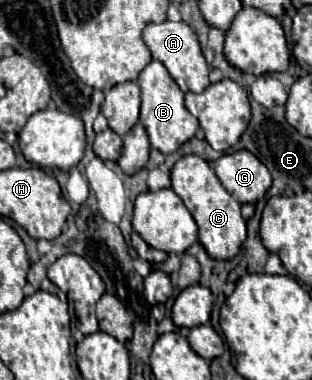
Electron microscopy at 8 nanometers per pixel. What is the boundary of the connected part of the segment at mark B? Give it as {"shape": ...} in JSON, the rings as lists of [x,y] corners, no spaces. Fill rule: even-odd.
{"shape":[[[150,61],[142,69],[142,73],[138,77],[138,85],[140,93],[142,93],[140,123],[144,125],[144,129],[150,137],[150,145],[164,155],[176,153],[180,149],[180,145],[190,141],[200,127],[196,117],[190,115],[190,111],[184,107],[184,93],[180,91],[180,87],[176,85],[176,81],[170,77],[170,73],[166,71],[166,67],[160,61]]]}

